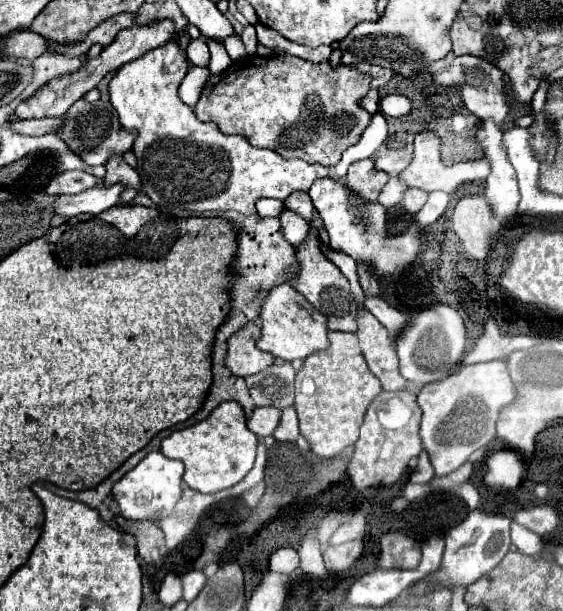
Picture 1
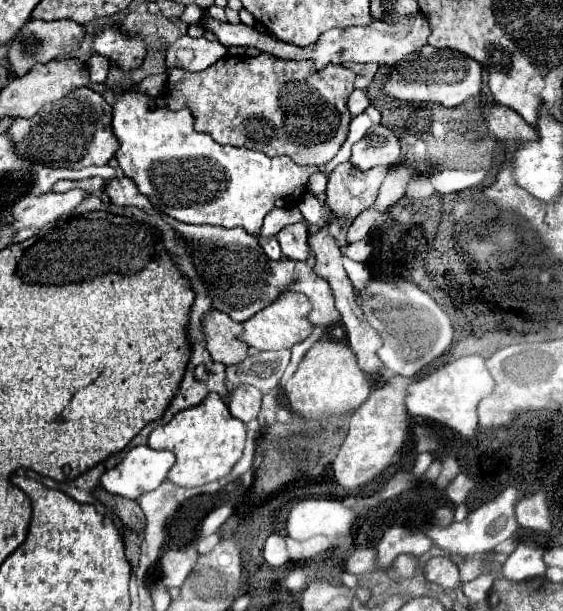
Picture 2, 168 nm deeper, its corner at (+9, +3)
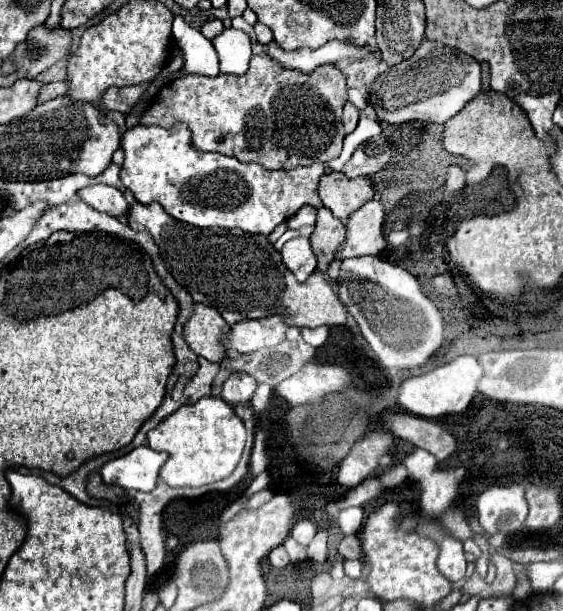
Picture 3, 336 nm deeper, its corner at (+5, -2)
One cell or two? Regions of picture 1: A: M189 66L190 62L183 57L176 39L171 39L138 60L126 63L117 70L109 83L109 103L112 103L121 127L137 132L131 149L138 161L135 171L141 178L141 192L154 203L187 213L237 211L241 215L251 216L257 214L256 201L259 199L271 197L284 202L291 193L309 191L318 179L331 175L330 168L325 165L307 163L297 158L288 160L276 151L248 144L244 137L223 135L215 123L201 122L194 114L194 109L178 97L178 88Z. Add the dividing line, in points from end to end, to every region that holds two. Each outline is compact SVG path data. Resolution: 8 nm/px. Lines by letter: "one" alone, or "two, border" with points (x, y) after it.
A: one

